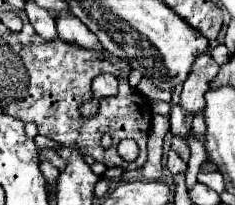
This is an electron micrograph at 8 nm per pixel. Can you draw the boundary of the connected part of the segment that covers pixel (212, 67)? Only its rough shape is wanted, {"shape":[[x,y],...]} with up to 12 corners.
{"shape":[[199,53],[183,83],[181,107],[197,113],[219,65]]}

